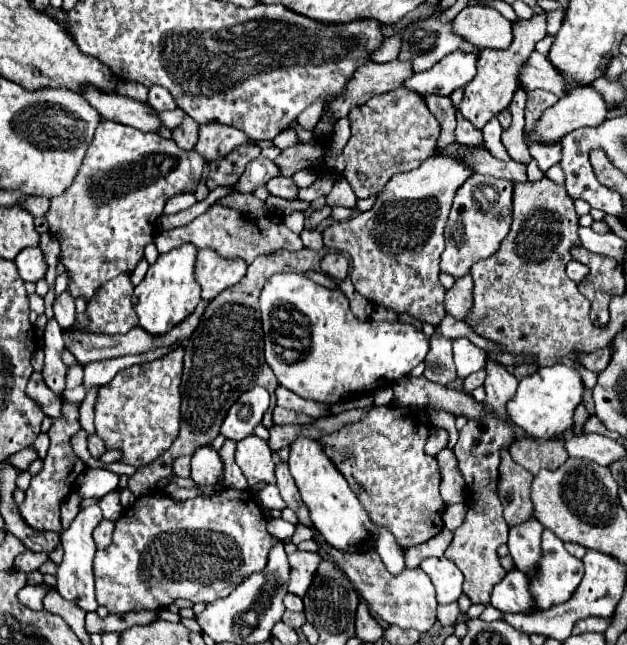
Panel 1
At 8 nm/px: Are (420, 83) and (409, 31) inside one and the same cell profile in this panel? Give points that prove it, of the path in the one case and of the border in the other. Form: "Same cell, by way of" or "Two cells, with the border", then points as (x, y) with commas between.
Two cells, with the border (415, 73), (430, 70), (442, 58), (453, 55), (457, 51), (462, 51), (464, 54), (478, 52)

